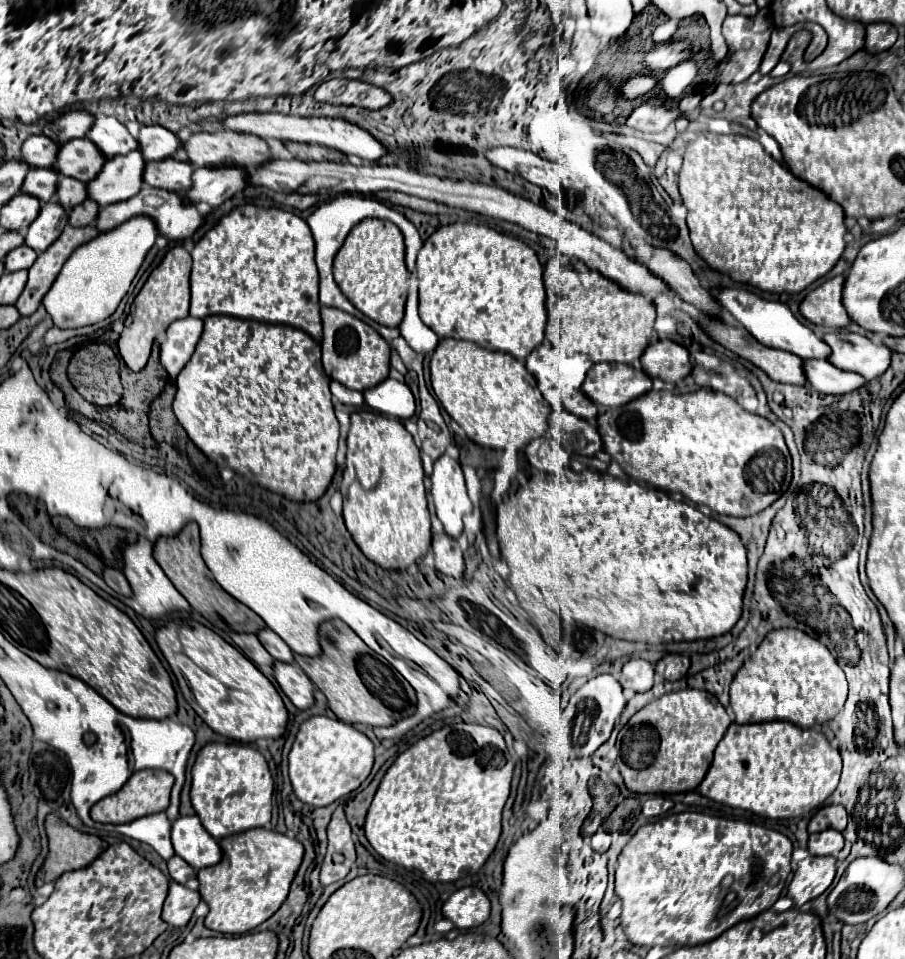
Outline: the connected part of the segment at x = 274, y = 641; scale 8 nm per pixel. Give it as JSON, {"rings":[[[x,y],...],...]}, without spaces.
{"rings":[[[263,628],[259,634],[257,634],[259,642],[263,644],[263,648],[279,662],[293,662],[293,652],[287,648],[287,644],[269,628]]]}

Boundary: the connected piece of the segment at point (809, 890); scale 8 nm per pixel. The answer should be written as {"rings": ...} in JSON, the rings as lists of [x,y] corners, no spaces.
{"rings":[[[807,856],[799,862],[799,868],[787,888],[787,896],[791,896],[793,904],[801,908],[805,902],[821,896],[835,878],[835,858],[819,858]]]}

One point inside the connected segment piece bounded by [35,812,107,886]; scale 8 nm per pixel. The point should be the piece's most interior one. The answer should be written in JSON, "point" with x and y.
{"point":[69,849]}

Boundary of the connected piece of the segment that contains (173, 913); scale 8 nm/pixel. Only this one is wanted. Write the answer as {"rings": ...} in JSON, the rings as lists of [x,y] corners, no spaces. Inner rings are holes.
{"rings":[[[169,880],[167,898],[163,902],[163,920],[171,926],[183,928],[193,916],[193,910],[197,908],[199,902],[201,896],[197,890],[189,890],[187,886]]]}

